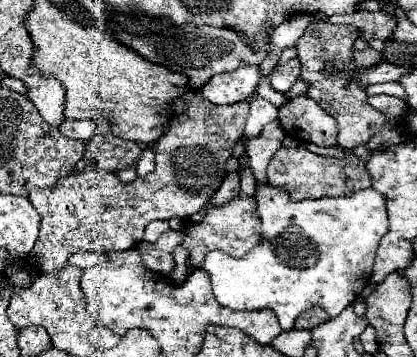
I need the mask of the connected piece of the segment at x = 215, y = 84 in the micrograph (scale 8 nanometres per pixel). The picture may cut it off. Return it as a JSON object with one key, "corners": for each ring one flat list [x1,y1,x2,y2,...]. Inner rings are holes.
{"corners":[[241,67,231,73,219,73,211,77,209,83,201,87,201,93,211,103,231,105,253,95,253,91,257,89,257,83,259,83,259,69]]}

